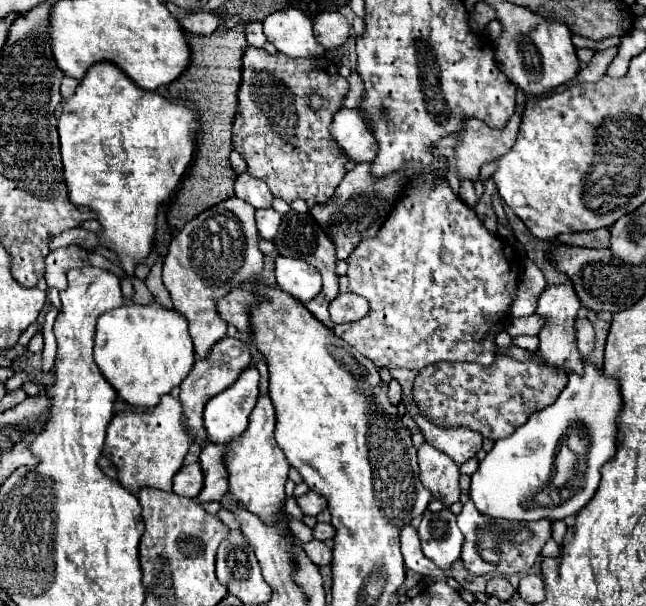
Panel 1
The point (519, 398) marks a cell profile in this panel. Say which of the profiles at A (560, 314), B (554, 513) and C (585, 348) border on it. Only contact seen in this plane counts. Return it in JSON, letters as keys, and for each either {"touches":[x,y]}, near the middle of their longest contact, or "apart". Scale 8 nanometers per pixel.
{"A":{"touches":[535,358]},"B":{"touches":[535,411]},"C":"apart"}

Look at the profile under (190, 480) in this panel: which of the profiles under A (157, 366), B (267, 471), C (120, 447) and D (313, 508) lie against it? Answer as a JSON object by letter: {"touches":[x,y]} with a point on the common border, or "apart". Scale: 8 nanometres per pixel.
{"A":"apart","B":"apart","C":{"touches":[174,477]},"D":"apart"}

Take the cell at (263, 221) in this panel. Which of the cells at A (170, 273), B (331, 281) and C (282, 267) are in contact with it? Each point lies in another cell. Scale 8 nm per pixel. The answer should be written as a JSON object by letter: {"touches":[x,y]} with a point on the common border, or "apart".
{"A":{"touches":[256,224]},"B":{"touches":[278,228]},"C":"apart"}

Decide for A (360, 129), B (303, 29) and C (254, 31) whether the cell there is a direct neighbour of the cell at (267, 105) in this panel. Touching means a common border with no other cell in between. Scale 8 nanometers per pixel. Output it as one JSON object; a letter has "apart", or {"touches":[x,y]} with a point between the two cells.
{"A":{"touches":[334,140]},"B":{"touches":[300,57]},"C":{"touches":[255,46]}}

